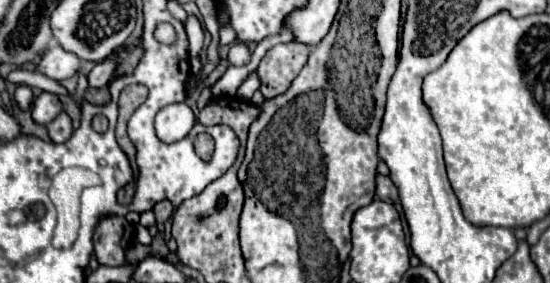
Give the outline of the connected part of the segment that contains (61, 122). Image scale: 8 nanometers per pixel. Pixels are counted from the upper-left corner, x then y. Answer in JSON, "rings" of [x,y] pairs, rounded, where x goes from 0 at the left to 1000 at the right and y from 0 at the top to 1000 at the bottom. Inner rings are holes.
{"rings":[[[109,396],[105,417],[87,438],[87,466],[91,466],[95,502],[102,502],[102,509],[120,502],[131,481],[131,424],[127,424],[127,459],[124,459],[124,403]]]}

